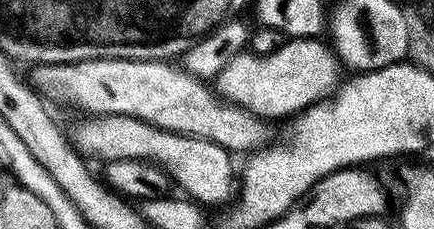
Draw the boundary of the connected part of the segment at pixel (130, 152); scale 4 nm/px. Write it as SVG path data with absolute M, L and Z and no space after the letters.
M101 114L85 118L88 119L78 123L76 131L70 134L72 146L81 155L93 154L96 158L104 158L105 163L118 160L156 162L177 187L181 186L185 190L183 193L189 199L204 208L227 207L237 197L241 183L238 166L232 163L233 155L218 144L190 134L163 130L162 127L152 126L130 115Z

